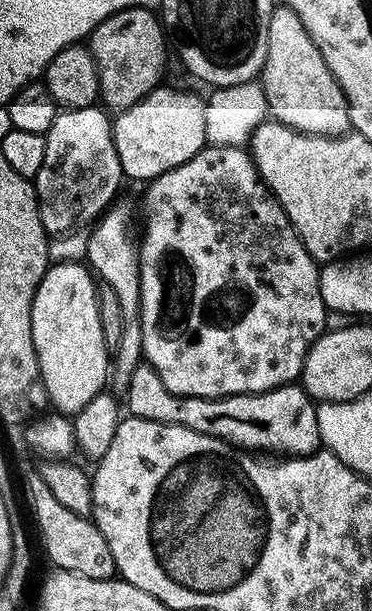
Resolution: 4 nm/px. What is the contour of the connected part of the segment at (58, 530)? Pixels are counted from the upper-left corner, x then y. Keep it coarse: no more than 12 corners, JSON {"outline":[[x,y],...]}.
{"outline":[[41,472],[26,501],[54,569],[109,581],[118,568],[90,517],[68,511]]}

